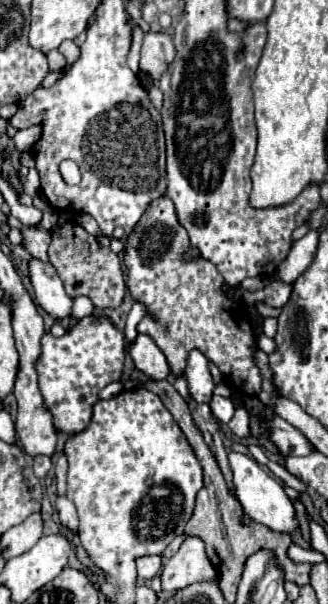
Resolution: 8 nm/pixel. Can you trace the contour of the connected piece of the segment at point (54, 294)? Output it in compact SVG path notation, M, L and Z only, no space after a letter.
M33 259L29 263L29 275L31 275L31 285L35 289L37 303L55 321L63 321L65 317L69 317L73 309L73 297L65 293L65 287L57 271L51 267L51 263L41 263Z

